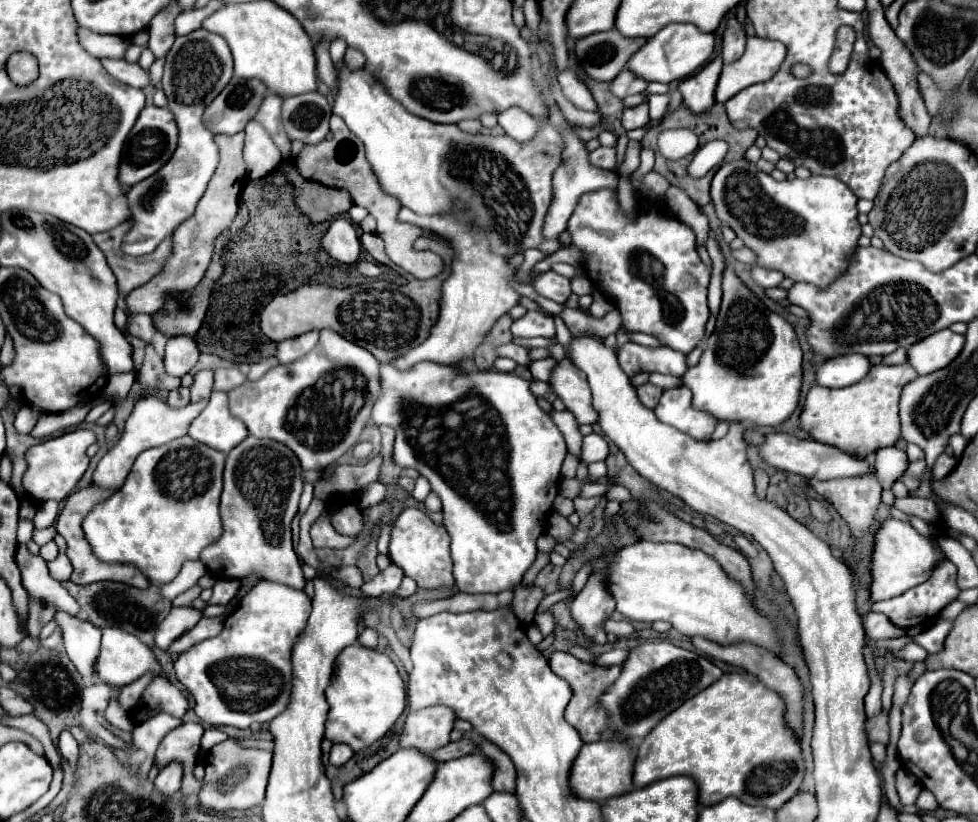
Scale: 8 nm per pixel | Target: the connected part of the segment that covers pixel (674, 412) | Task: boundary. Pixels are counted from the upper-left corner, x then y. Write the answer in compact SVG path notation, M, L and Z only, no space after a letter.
M681 385L663 391L657 407L653 409L657 419L665 425L677 427L685 435L697 441L711 441L711 435L717 427L717 421L711 413L693 407L691 391Z

